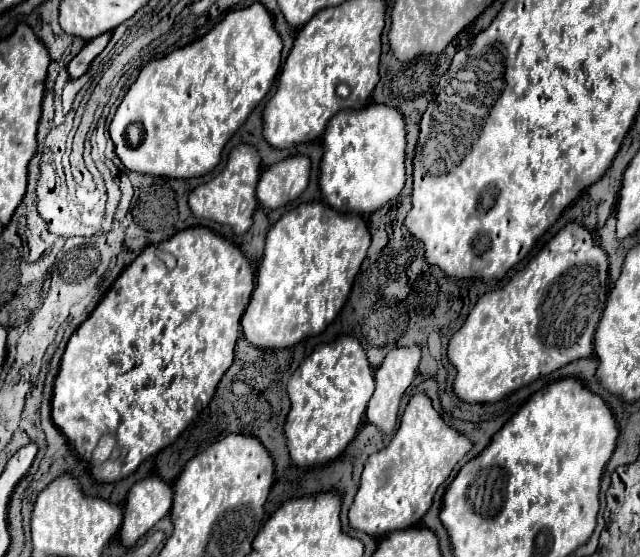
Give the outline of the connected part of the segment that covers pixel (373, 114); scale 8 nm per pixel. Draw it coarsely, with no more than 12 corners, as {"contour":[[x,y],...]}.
{"contour":[[369,103],[325,129],[319,187],[371,215],[405,185],[405,121]]}

